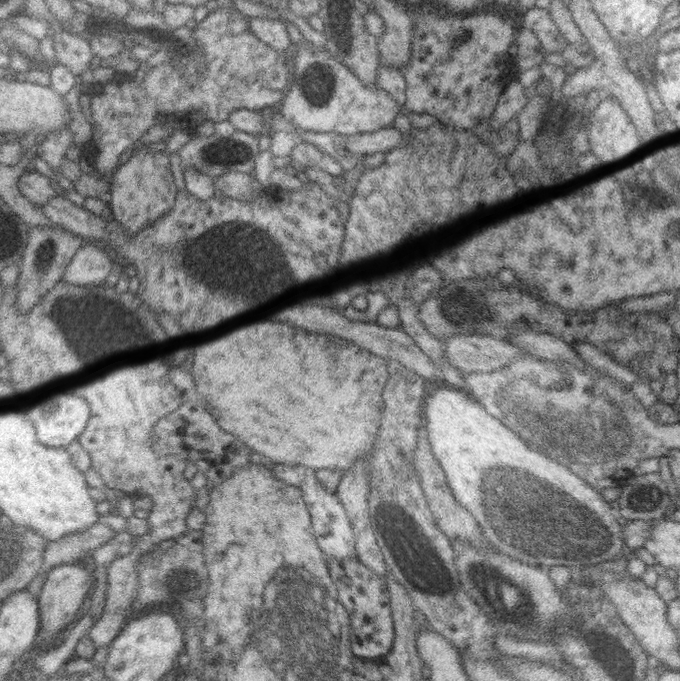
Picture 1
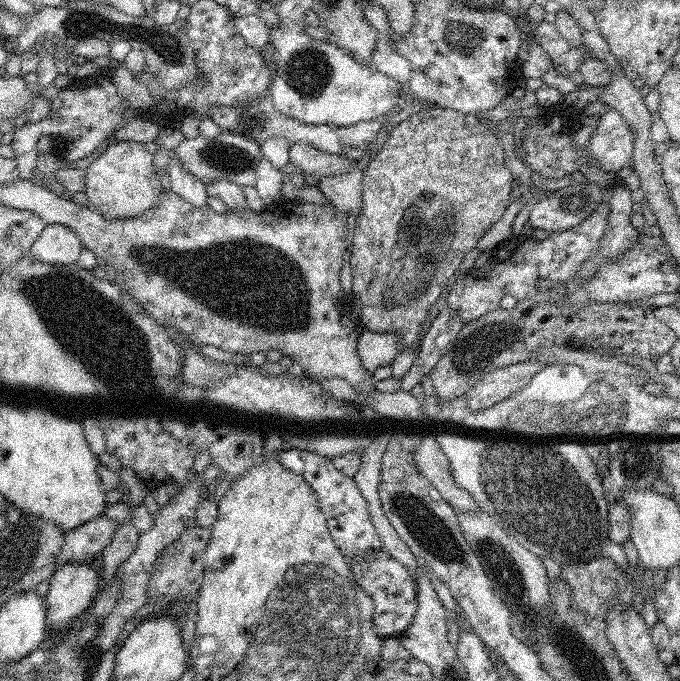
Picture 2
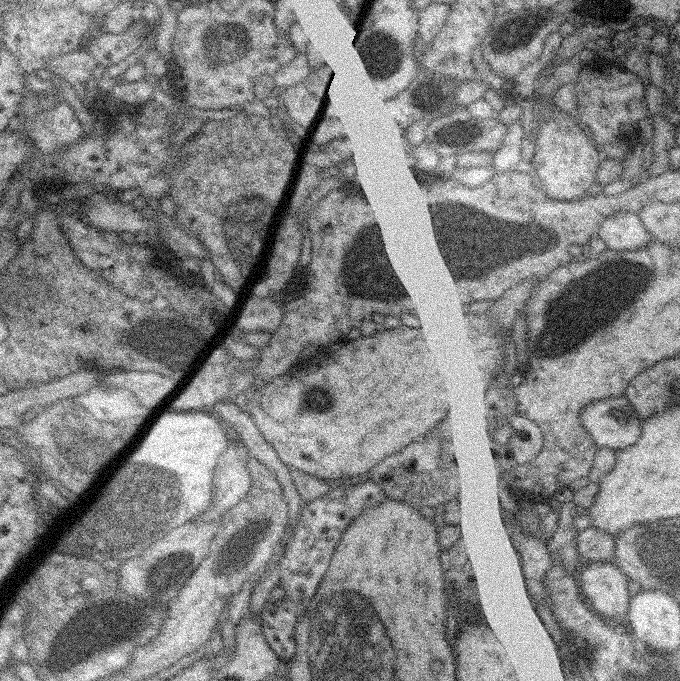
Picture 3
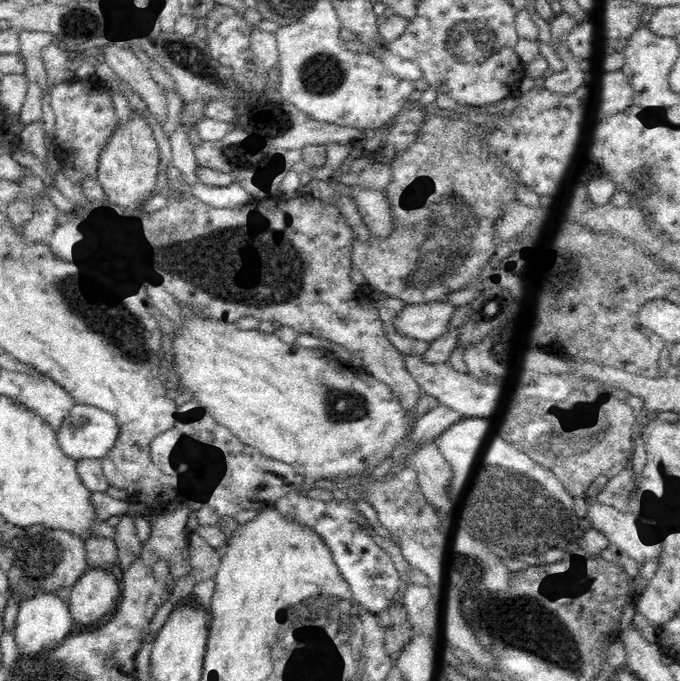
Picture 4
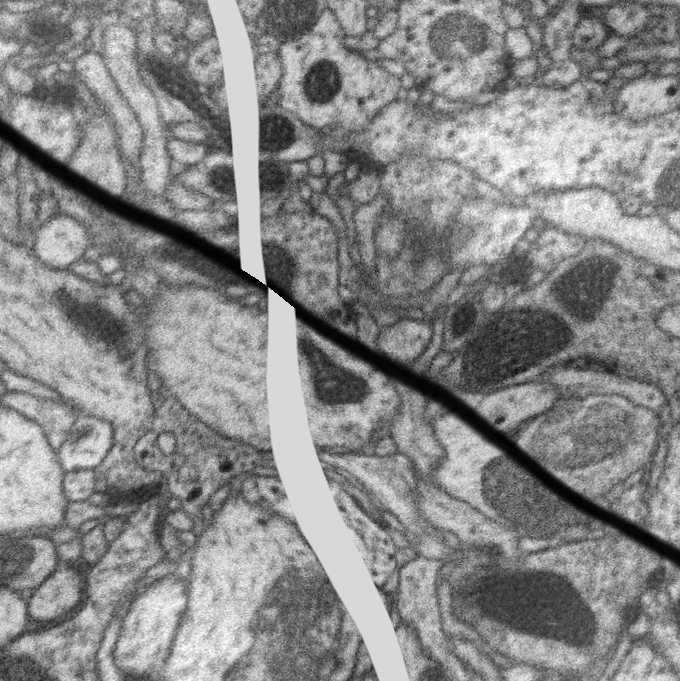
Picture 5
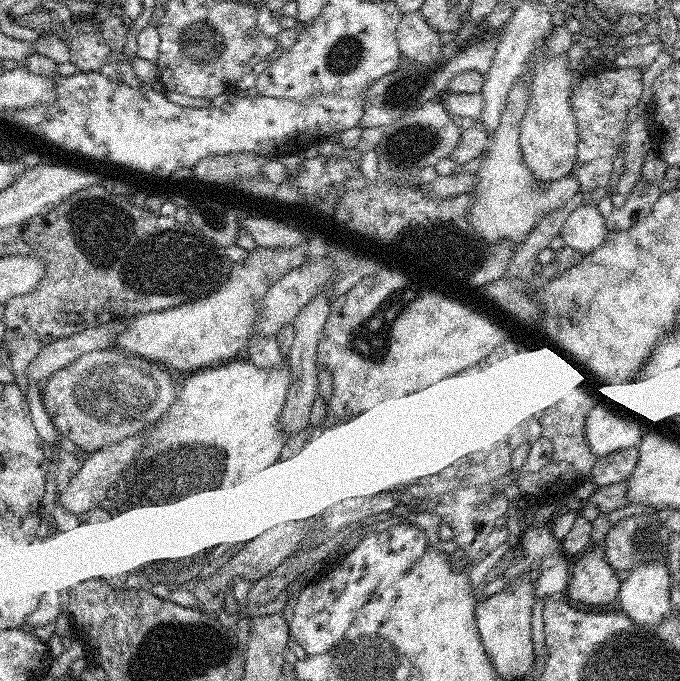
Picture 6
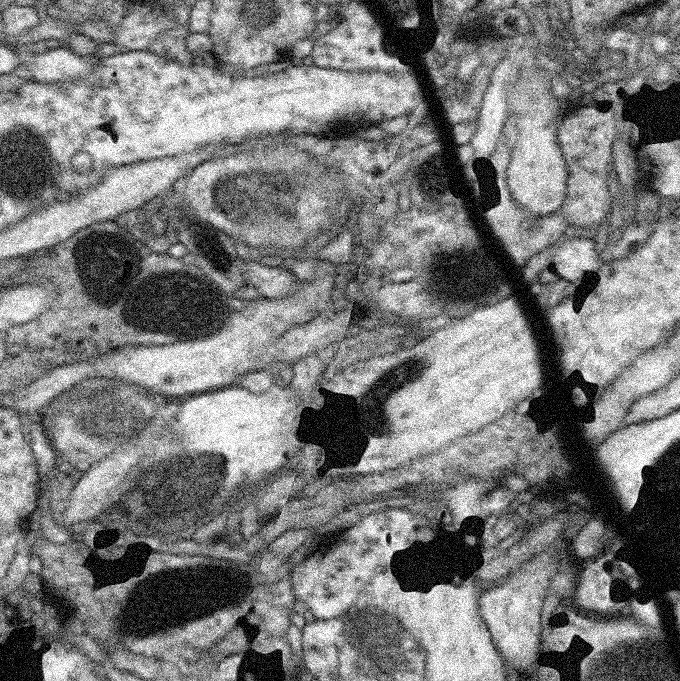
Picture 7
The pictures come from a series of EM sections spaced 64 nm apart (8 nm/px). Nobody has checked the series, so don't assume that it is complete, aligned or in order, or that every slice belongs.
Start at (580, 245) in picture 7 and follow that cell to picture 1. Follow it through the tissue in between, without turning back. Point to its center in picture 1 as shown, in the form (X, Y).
(88, 265)

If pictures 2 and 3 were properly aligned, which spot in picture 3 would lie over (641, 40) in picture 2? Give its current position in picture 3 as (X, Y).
(40, 29)

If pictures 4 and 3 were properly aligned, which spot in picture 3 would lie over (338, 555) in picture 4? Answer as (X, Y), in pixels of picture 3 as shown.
(330, 552)

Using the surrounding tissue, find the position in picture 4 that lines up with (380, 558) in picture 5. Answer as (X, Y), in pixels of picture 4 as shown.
(380, 583)

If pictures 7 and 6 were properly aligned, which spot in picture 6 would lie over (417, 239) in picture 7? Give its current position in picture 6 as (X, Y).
(389, 220)

